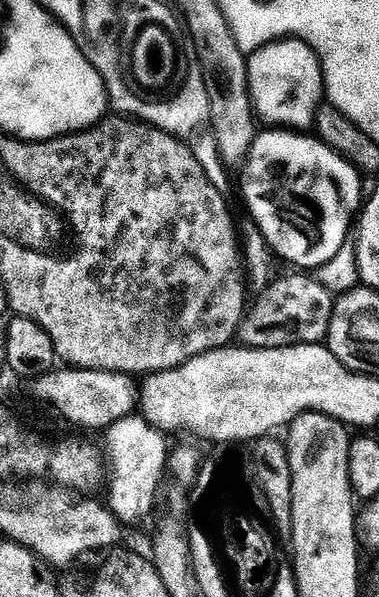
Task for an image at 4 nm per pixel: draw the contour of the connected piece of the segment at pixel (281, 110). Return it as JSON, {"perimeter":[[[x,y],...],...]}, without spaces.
{"perimeter":[[[285,38],[275,42],[272,42],[268,45],[264,45],[259,49],[258,52],[251,54],[247,58],[247,83],[248,83],[248,92],[250,94],[250,100],[252,102],[253,112],[255,116],[259,119],[259,122],[268,124],[265,126],[268,127],[281,127],[284,129],[291,129],[294,131],[306,131],[309,130],[314,124],[316,120],[316,114],[319,113],[319,108],[323,104],[326,90],[324,87],[324,71],[321,67],[320,60],[318,60],[315,51],[309,47],[304,41],[300,41],[296,38]]]}

